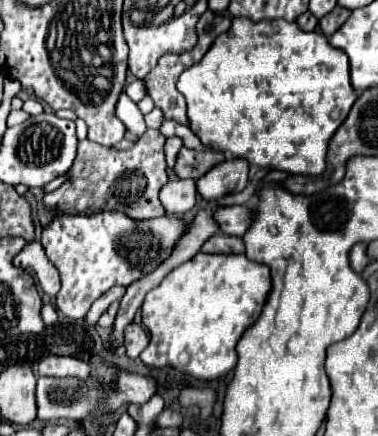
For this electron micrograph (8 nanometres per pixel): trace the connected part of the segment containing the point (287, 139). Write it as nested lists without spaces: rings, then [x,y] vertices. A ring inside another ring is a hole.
[[[234,18],[230,30],[216,38],[216,42],[204,54],[204,58],[178,76],[176,88],[180,90],[180,94],[184,94],[186,104],[188,104],[188,126],[202,140],[202,144],[212,146],[212,148],[222,150],[222,152],[228,152],[234,158],[246,158],[252,166],[260,166],[260,168],[270,166],[274,170],[284,170],[284,172],[290,172],[290,174],[308,174],[308,176],[318,176],[326,170],[328,142],[330,142],[332,134],[336,132],[336,128],[340,126],[340,122],[344,122],[344,118],[348,116],[352,104],[358,98],[358,94],[354,92],[354,88],[350,84],[350,68],[348,68],[346,54],[342,50],[330,46],[328,38],[324,34],[302,32],[294,22],[286,22],[286,20],[252,22],[248,18]]]

